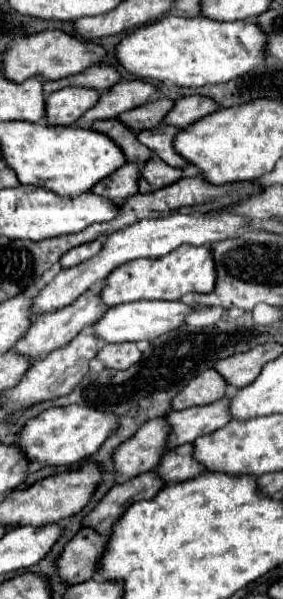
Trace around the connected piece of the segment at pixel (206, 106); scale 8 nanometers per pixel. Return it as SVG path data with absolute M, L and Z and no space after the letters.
M203 96L179 98L179 100L175 100L175 106L167 114L167 118L163 118L163 124L173 124L177 128L185 128L215 110L217 110L217 106L211 98L203 98Z

